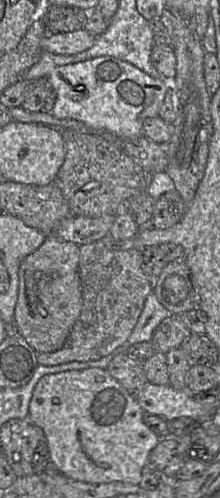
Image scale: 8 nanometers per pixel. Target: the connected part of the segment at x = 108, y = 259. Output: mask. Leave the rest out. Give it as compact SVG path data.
M102 240L79 246L79 278L83 307L71 328L63 347L52 353L37 354L38 365L56 366L69 362L97 361L125 345L143 310L147 296L153 291L154 279L146 276L142 269L142 250L109 248Z

